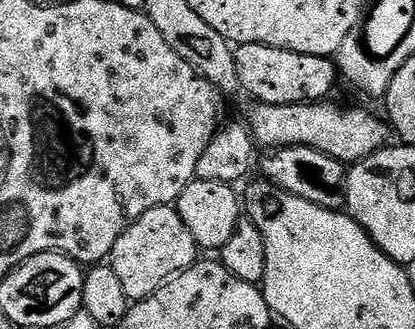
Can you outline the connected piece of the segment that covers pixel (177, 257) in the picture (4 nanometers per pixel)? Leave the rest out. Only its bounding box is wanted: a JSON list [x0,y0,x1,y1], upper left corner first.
[110,205,198,302]

